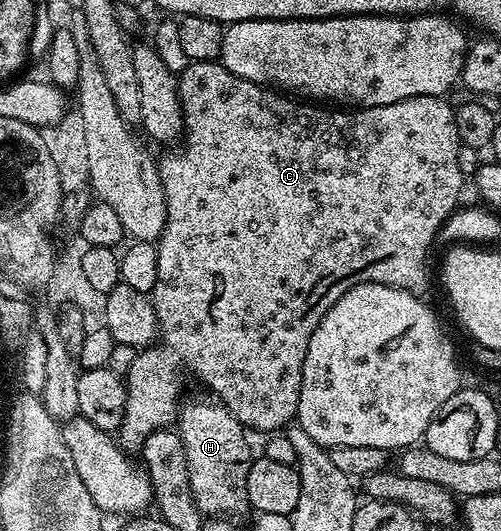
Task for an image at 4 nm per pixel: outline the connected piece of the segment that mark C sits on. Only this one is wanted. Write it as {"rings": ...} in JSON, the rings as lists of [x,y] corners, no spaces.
{"rings":[[[192,61],[185,66],[187,69],[180,73],[178,77],[178,94],[182,100],[182,124],[184,126],[184,136],[181,138],[179,147],[175,153],[170,153],[166,158],[157,162],[160,183],[163,184],[164,195],[167,203],[166,226],[156,240],[158,247],[158,266],[156,267],[156,287],[152,294],[155,307],[155,315],[158,320],[160,336],[153,344],[147,345],[136,355],[132,367],[124,375],[126,382],[126,402],[124,403],[124,419],[122,426],[118,428],[116,440],[123,449],[127,451],[141,450],[142,445],[152,435],[161,429],[171,428],[178,420],[180,402],[182,395],[182,373],[191,373],[202,385],[207,385],[211,389],[213,396],[226,406],[226,409],[237,419],[247,430],[259,429],[262,435],[270,435],[275,431],[285,430],[298,416],[298,404],[300,403],[300,379],[304,371],[304,355],[308,355],[308,339],[312,339],[312,331],[320,327],[320,319],[324,319],[327,311],[344,296],[352,287],[364,283],[380,283],[381,285],[391,285],[397,289],[403,289],[415,295],[425,294],[426,289],[426,260],[430,257],[430,248],[436,245],[438,233],[442,225],[459,208],[462,197],[462,181],[464,174],[460,171],[458,162],[458,151],[460,142],[456,131],[456,119],[454,118],[455,106],[449,105],[449,100],[440,97],[413,97],[412,99],[400,99],[400,103],[388,103],[380,107],[368,107],[367,109],[354,109],[347,111],[342,107],[319,107],[314,103],[303,103],[298,99],[291,99],[273,88],[257,85],[248,79],[240,79],[240,75],[232,75],[218,61]]]}

